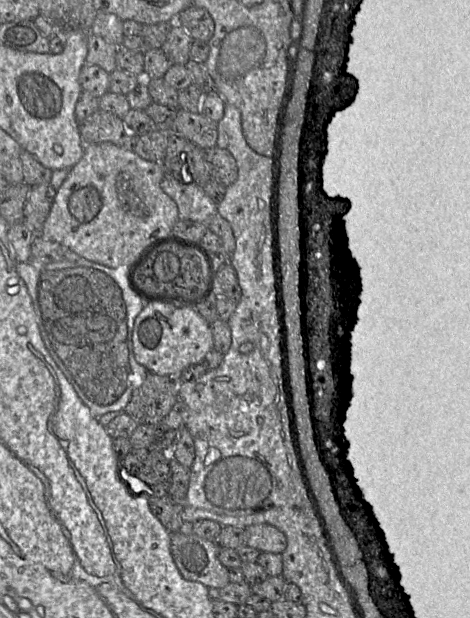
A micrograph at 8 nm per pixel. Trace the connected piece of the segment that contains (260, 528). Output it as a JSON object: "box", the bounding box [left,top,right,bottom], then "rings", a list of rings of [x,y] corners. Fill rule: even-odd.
{"box":[245,524,287,554],"rings":[[[268,524],[252,525],[245,530],[245,545],[260,553],[282,554],[287,547],[284,534]]]}

